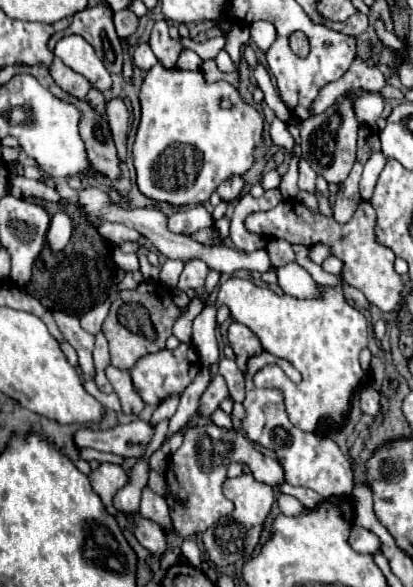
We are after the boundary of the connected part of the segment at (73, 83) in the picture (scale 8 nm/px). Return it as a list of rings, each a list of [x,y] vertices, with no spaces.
[[[59,57],[53,59],[53,65],[51,65],[49,71],[51,71],[51,77],[55,79],[55,83],[57,83],[63,91],[67,91],[69,95],[73,95],[73,97],[77,97],[77,99],[85,99],[87,91],[91,89],[91,83],[89,83],[83,75],[75,73],[73,69],[69,69]]]

